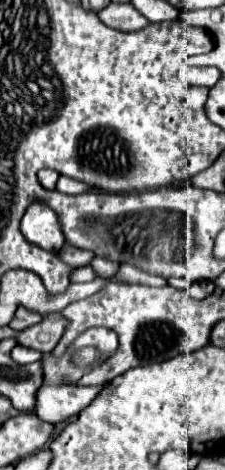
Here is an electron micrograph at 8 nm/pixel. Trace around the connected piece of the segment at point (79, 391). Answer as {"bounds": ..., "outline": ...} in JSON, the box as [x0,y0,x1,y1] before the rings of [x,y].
{"bounds":[36,384,104,422],"outline":[[[42,384],[36,392],[36,416],[44,422],[66,422],[82,412],[104,386],[52,386]]]}

